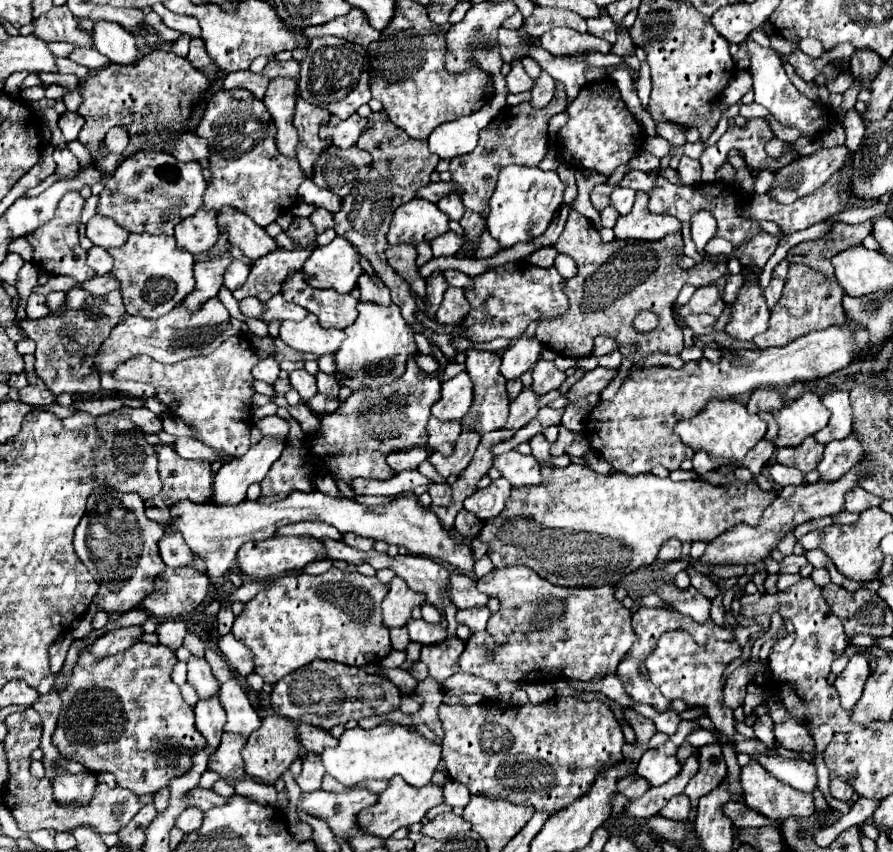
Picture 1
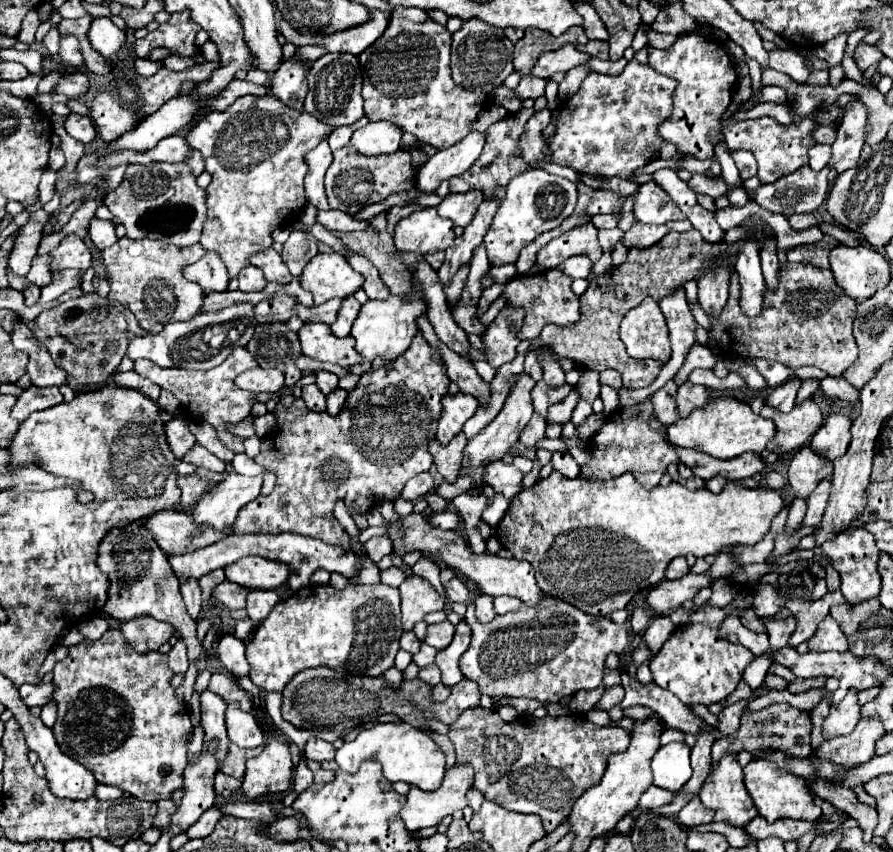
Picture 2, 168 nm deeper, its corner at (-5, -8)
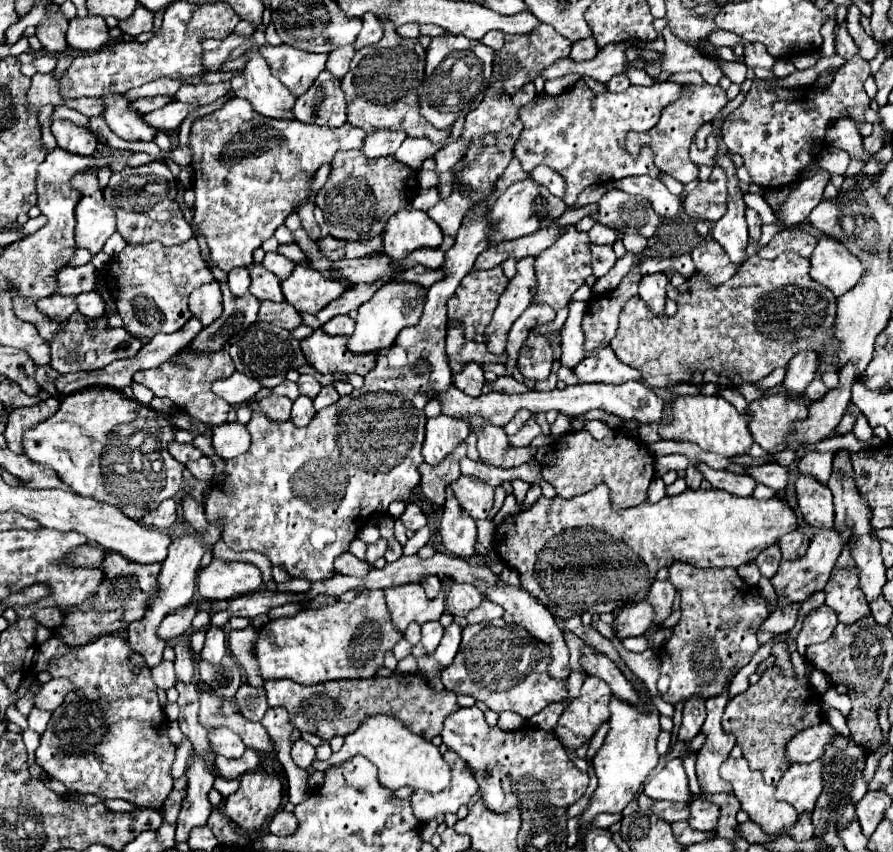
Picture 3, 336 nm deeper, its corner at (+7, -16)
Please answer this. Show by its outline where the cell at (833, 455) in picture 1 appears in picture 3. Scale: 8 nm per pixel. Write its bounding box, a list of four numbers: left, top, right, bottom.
[779,530,809,560]

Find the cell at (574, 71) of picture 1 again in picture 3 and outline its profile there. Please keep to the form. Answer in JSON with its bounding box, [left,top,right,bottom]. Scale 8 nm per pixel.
[607,74,629,92]

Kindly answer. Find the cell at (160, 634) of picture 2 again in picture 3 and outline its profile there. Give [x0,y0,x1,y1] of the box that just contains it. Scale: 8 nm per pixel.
[159,606,199,642]

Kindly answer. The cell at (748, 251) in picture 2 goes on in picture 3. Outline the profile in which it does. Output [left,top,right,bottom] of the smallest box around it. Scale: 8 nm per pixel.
[713,152,747,262]

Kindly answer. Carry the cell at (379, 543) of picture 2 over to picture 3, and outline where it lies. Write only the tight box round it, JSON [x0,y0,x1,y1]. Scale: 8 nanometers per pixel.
[367,538,387,564]

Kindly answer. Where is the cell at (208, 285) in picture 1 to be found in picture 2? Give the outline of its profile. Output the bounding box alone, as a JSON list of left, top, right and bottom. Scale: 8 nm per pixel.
[187,94,333,278]

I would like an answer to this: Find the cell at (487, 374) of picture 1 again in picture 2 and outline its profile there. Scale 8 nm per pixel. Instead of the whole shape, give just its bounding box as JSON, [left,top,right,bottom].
[483,308,523,368]

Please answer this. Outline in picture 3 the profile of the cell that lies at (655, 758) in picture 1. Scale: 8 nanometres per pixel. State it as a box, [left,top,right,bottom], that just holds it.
[645,758,693,802]

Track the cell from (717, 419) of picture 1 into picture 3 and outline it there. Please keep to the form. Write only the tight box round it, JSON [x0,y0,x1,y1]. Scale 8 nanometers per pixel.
[661,396,753,456]

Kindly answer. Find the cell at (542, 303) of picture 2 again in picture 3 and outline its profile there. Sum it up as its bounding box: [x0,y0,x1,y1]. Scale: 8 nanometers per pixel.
[535,226,591,310]

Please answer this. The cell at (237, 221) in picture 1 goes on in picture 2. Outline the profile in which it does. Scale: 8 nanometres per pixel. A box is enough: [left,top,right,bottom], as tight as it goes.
[249,248,291,284]

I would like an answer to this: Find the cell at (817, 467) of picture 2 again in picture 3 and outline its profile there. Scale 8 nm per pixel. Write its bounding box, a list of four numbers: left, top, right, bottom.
[797,476,833,528]

